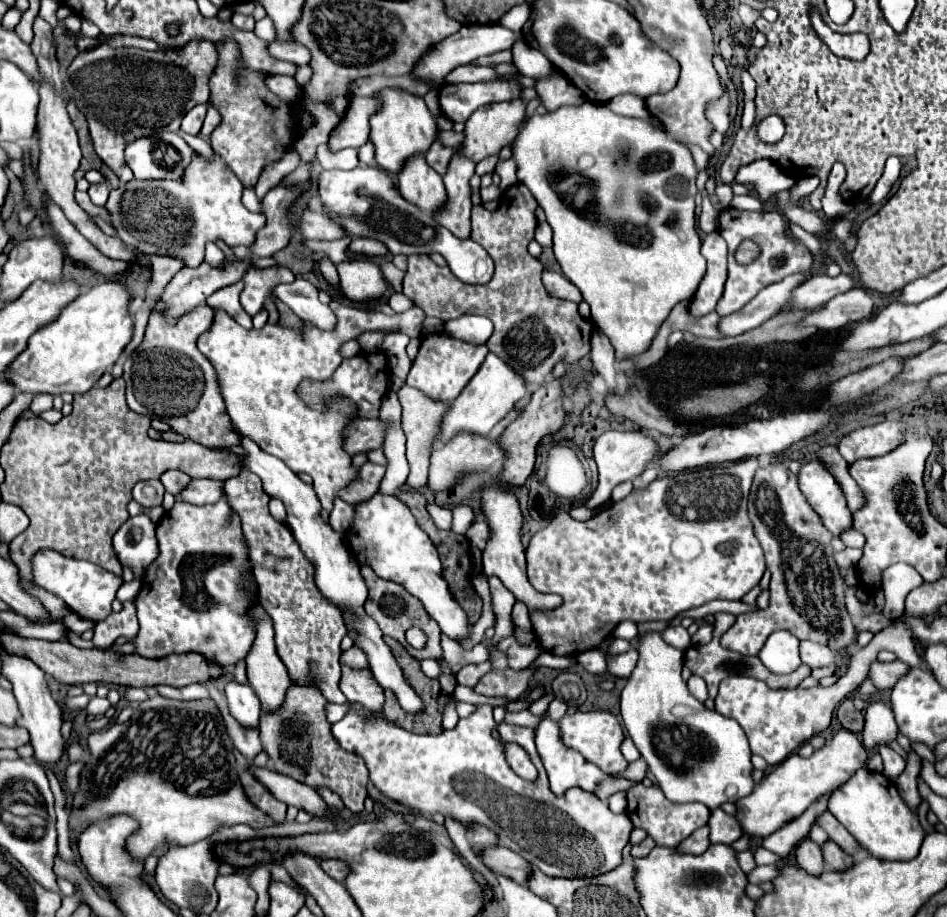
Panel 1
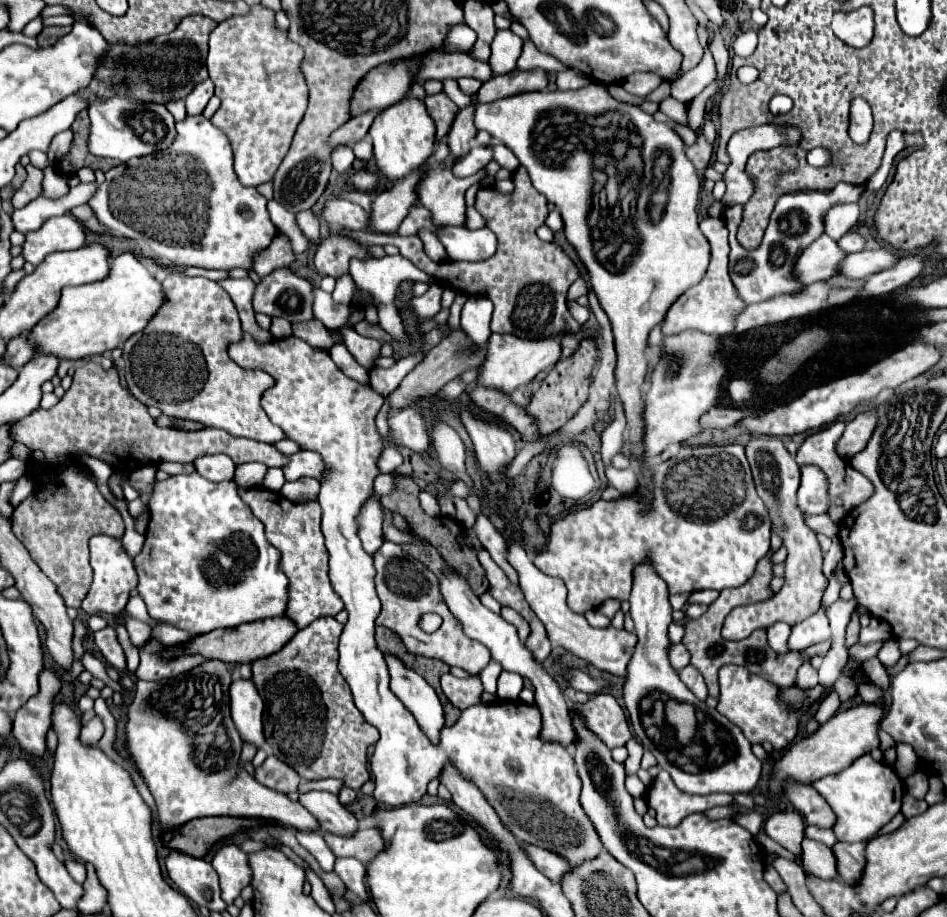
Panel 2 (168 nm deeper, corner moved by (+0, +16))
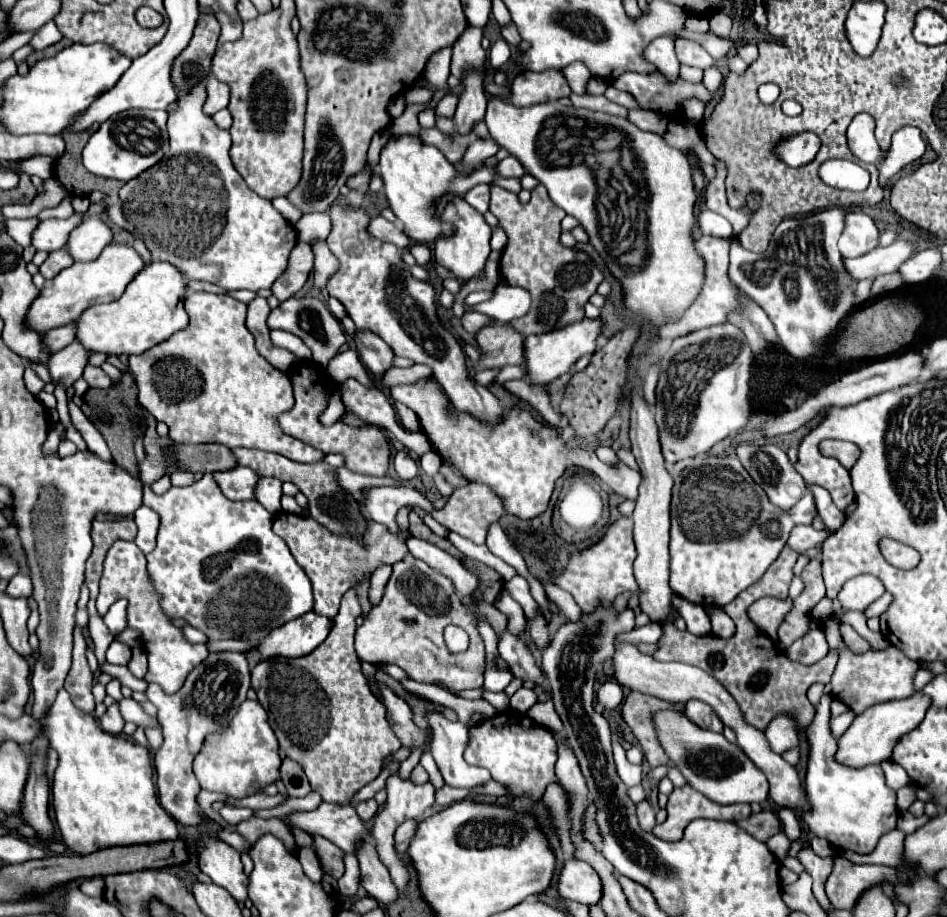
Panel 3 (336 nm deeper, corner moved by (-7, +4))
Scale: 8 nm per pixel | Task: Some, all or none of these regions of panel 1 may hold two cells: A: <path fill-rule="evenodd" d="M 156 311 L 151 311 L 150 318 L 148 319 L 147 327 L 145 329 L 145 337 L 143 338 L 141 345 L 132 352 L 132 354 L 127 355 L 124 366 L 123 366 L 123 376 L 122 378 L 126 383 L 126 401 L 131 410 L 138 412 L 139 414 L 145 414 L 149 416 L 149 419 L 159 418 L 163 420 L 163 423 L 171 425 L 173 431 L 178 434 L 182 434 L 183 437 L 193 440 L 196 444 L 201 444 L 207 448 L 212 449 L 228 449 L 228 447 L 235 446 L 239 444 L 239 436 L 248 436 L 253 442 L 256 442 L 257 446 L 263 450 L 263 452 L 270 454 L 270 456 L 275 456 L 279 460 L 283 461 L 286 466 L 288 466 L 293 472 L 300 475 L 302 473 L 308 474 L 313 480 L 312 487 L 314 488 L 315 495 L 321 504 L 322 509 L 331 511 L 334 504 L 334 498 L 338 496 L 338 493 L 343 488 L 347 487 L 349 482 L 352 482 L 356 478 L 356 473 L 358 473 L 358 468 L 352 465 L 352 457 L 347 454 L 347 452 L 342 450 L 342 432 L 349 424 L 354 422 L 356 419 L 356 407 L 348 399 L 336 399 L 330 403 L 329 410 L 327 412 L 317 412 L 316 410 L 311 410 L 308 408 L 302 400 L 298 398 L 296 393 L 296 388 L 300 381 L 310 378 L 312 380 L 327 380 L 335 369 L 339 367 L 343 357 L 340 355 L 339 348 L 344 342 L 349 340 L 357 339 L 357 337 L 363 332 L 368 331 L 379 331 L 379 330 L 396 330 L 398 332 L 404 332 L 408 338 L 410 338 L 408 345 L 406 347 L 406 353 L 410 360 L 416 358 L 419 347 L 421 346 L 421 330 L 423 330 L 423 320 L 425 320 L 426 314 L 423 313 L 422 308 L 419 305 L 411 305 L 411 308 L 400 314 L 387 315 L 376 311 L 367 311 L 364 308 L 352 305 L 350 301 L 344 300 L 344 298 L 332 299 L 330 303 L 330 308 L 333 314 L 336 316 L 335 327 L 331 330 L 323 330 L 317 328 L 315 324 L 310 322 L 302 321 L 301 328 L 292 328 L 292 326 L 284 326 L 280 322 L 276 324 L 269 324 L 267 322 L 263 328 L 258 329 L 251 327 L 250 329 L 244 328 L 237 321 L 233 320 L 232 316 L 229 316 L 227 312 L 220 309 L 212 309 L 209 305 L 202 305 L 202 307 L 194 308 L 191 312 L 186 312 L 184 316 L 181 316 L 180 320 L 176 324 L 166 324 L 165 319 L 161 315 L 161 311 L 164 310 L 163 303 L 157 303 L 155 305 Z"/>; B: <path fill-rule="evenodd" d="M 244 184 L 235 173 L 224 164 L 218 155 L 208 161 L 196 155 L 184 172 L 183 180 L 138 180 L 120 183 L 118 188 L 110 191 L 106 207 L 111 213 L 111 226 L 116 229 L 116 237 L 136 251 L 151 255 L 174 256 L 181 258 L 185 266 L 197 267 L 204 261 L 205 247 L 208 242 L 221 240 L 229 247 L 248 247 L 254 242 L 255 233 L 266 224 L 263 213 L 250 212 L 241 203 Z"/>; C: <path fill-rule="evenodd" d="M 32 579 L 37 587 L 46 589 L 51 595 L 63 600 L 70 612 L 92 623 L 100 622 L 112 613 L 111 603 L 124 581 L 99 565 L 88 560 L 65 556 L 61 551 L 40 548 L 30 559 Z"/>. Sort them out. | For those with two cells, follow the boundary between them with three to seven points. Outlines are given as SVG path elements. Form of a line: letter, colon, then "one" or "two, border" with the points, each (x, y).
A: two, border (214, 309), (210, 325), (195, 342), (198, 351), (214, 370), (226, 414), (239, 435)
B: one
C: one

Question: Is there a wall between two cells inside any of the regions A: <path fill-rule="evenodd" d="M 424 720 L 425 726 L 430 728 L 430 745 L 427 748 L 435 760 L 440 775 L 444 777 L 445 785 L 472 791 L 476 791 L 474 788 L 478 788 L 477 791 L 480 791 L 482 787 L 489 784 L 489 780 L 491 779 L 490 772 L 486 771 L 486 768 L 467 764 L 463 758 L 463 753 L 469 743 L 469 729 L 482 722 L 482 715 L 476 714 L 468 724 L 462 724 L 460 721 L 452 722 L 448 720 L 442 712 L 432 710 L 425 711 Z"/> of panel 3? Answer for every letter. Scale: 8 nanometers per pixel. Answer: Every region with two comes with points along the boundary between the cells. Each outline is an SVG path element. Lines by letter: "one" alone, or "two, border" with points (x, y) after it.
A: one

